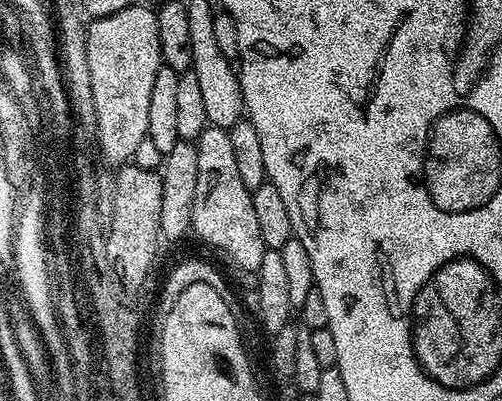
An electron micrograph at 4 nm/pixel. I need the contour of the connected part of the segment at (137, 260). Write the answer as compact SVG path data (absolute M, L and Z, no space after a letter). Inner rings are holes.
M126 164L117 171L112 181L112 188L118 192L118 207L112 209L115 213L114 233L116 244L111 253L113 258L113 273L135 290L144 266L148 264L154 251L155 231L160 230L160 204L162 203L162 176L158 170L140 168L133 164ZM119 173L119 174L118 174Z

